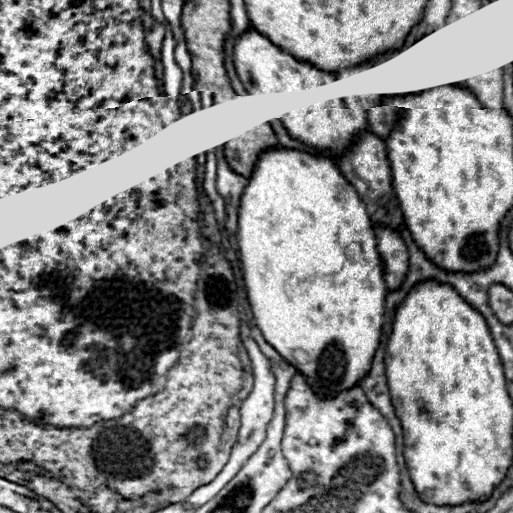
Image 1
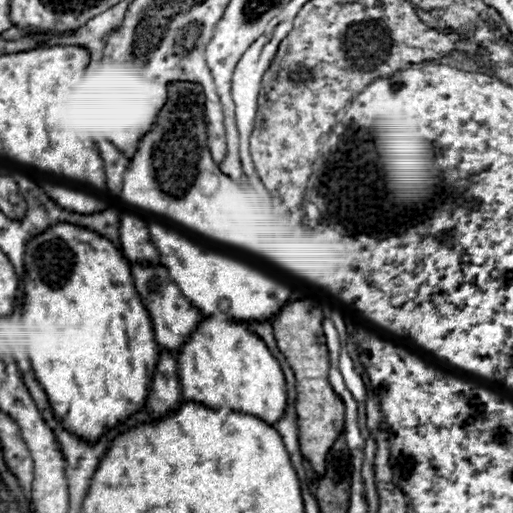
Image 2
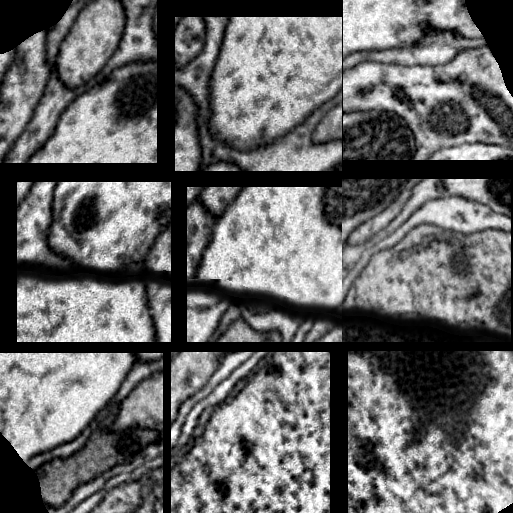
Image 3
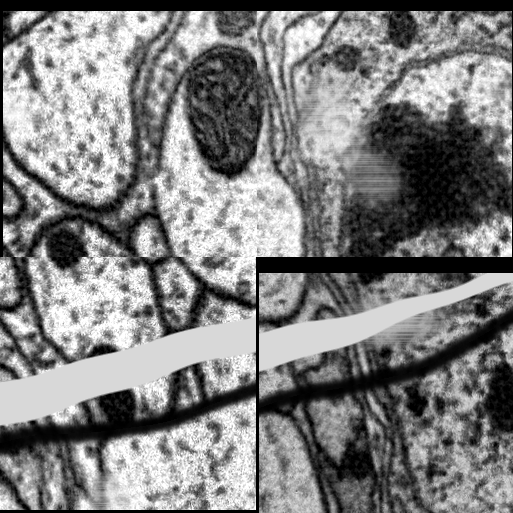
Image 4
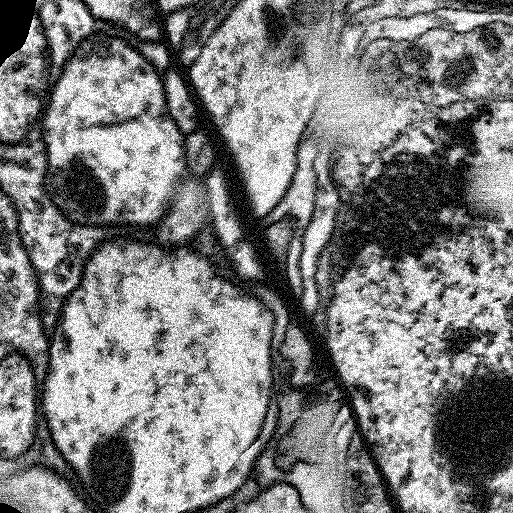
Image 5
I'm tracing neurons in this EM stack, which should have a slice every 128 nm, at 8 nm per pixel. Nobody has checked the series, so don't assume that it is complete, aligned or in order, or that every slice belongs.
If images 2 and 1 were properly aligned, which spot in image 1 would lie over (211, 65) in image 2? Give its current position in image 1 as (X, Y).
(274, 460)

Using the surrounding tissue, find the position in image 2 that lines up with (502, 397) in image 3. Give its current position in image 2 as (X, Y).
(461, 141)

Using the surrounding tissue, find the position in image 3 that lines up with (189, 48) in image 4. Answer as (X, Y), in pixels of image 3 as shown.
(401, 93)

